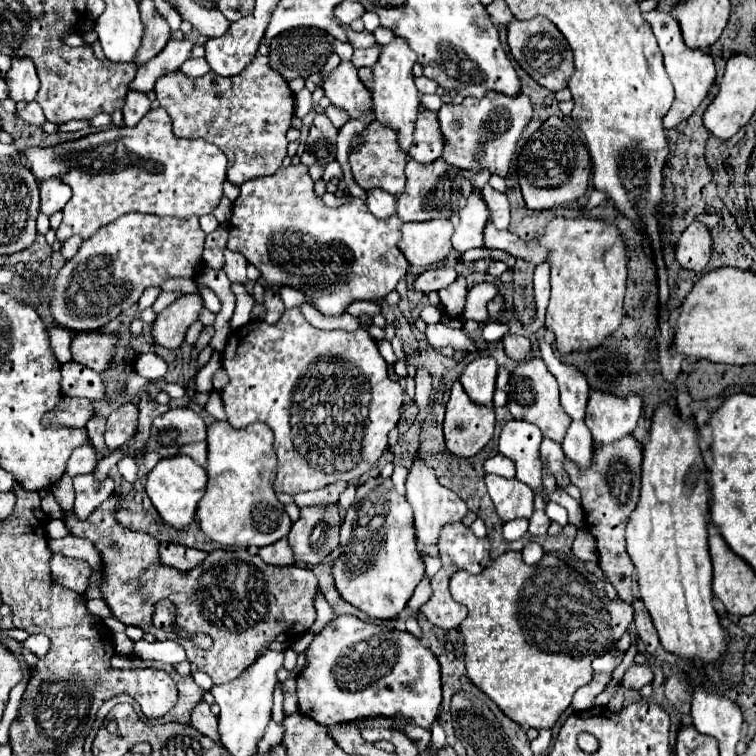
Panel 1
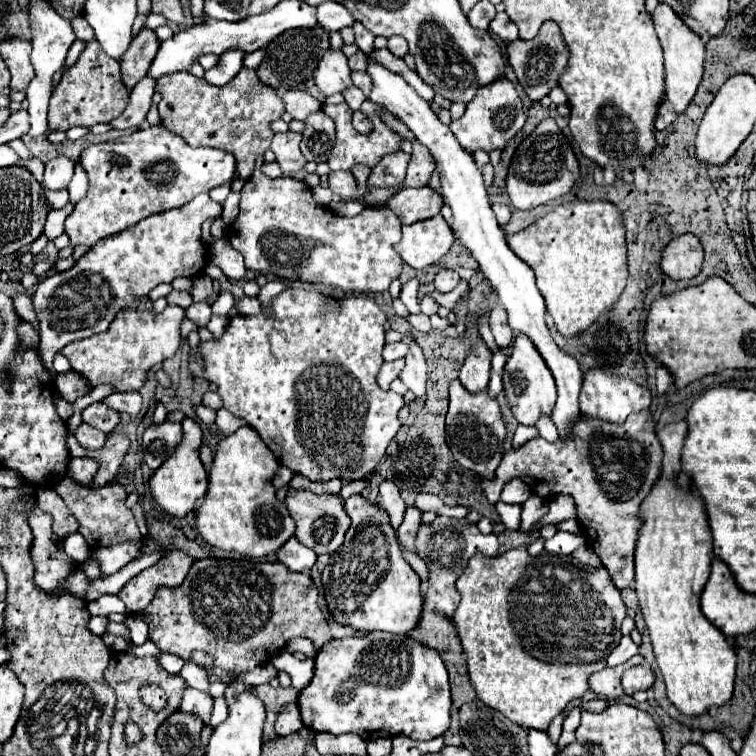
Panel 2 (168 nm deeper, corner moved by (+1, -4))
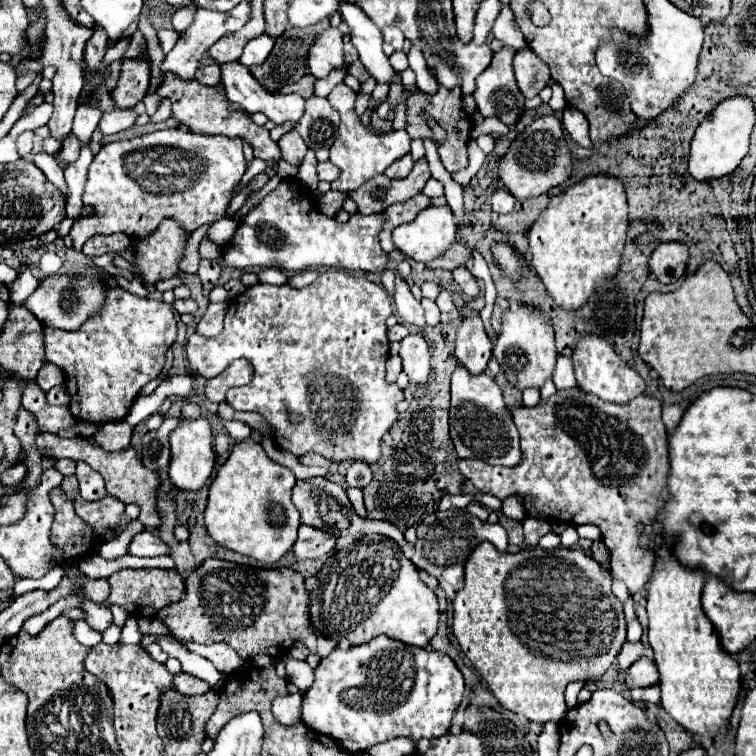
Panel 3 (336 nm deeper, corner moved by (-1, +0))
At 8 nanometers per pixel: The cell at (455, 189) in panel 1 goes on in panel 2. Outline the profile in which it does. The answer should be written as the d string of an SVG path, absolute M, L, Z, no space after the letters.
M401 189L399 195L389 199L387 207L401 219L403 225L411 225L429 217L435 217L441 211L443 199L431 189Z

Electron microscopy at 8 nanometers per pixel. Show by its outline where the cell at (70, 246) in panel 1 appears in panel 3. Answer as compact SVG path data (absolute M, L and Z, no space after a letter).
M93 235L83 245L85 255L105 255L105 253L123 253L129 239L127 235Z

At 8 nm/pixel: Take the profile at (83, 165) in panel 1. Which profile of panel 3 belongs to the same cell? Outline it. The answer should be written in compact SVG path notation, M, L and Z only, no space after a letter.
M163 129L153 131L135 139L115 141L101 147L95 155L89 177L85 185L83 205L91 207L93 213L87 217L77 217L69 235L73 239L73 249L81 251L83 243L93 235L111 235L111 233L125 233L129 237L141 239L147 237L163 217L175 217L187 231L195 231L197 227L217 221L225 215L229 193L241 181L245 173L245 157L243 157L243 143L241 139L229 139L223 135L197 135L189 129Z

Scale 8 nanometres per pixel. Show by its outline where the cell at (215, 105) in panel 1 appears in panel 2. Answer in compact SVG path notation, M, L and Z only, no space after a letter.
M241 69L237 77L223 87L213 87L187 71L169 73L157 79L157 91L163 95L159 103L161 123L183 137L191 147L207 145L233 153L241 179L247 179L253 173L257 157L269 149L273 139L271 121L285 113L285 105L277 91L259 83L251 69Z

